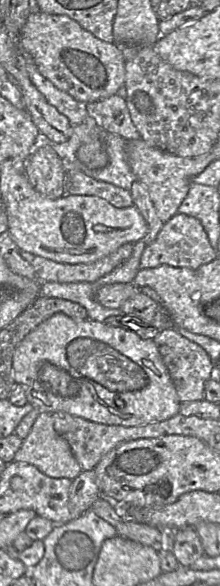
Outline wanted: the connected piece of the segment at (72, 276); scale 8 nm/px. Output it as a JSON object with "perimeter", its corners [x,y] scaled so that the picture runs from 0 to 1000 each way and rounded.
{"perimeter":[[[573,415],[514,432],[386,451],[250,447],[109,427],[91,427],[91,435],[150,456],[159,476],[191,481],[309,485],[450,478],[582,442],[600,428],[605,416]]]}

